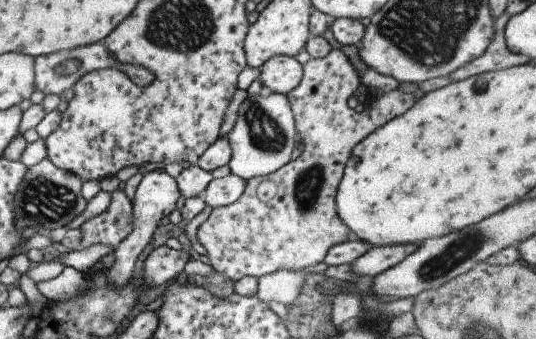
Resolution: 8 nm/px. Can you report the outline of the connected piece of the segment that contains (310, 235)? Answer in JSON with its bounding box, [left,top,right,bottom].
[196,49,415,282]

